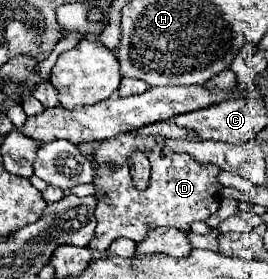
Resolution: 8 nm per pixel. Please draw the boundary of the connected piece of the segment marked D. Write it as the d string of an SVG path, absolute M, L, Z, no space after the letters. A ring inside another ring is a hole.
M126 132L126 134L118 134L114 138L106 138L106 140L92 140L92 142L82 142L78 144L78 150L82 152L84 158L90 160L92 168L94 168L94 198L98 202L96 206L96 220L98 220L98 226L96 226L96 234L94 238L90 240L90 248L96 248L96 250L106 250L110 246L110 242L114 238L130 238L134 242L142 242L142 238L146 238L146 234L158 226L174 226L174 228L180 228L180 230L188 230L192 222L196 220L206 220L208 216L216 214L218 212L218 206L220 206L220 190L222 190L222 184L218 182L218 174L222 172L222 168L218 170L218 166L212 166L212 164L202 164L198 160L194 160L190 154L178 154L178 152L170 152L170 154L164 154L164 140L162 136L136 136L132 132ZM138 142L148 142L150 150L148 152L148 158L150 158L150 166L152 166L152 172L150 172L150 188L148 192L134 192L134 184L132 184L132 178L130 178L130 172L128 172L128 162L126 158L130 156L130 152L134 152L136 148L140 148Z

